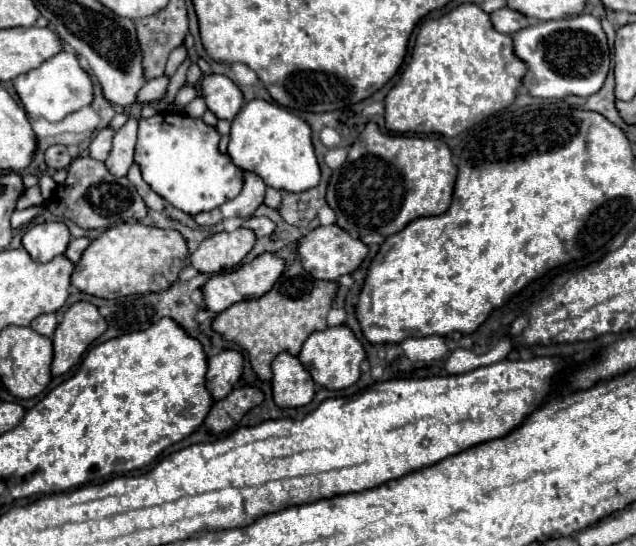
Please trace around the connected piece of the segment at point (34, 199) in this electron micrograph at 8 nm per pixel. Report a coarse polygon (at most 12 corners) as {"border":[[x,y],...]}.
{"border":[[31,187],[18,199],[16,209],[27,209],[43,201],[39,187]]}

